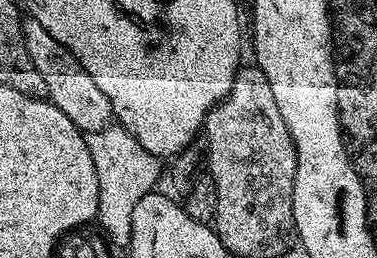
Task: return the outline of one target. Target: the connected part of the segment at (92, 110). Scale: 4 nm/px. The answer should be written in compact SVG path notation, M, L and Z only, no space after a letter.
M27 17L23 21L23 40L29 61L33 61L33 69L37 69L37 73L41 73L41 78L45 80L47 98L53 105L57 105L57 109L61 109L61 113L65 113L65 117L69 117L69 121L73 121L73 125L77 125L79 131L90 133L112 126L109 97L97 89L93 77L85 73L73 53L69 53L69 49L65 49L57 37L53 37L38 21Z

